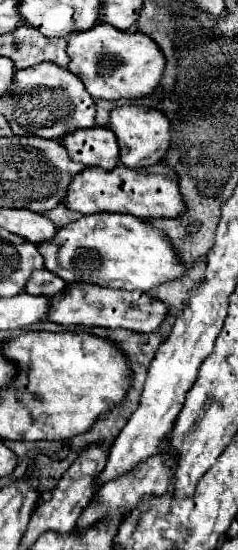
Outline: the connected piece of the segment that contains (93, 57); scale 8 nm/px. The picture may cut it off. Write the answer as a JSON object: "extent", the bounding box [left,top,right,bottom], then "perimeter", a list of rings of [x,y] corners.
{"extent":[67,22,165,100],"perimeter":[[[105,22],[95,24],[87,32],[73,32],[67,38],[67,56],[71,60],[67,68],[83,80],[95,100],[149,96],[157,88],[165,68],[165,58],[151,38],[141,32],[119,32]]]}

